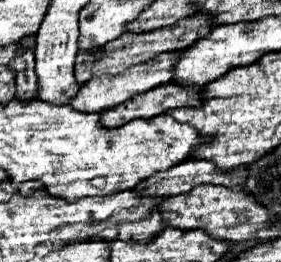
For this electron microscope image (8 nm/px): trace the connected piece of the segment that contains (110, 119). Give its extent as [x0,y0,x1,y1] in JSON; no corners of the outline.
[100,84,200,128]

